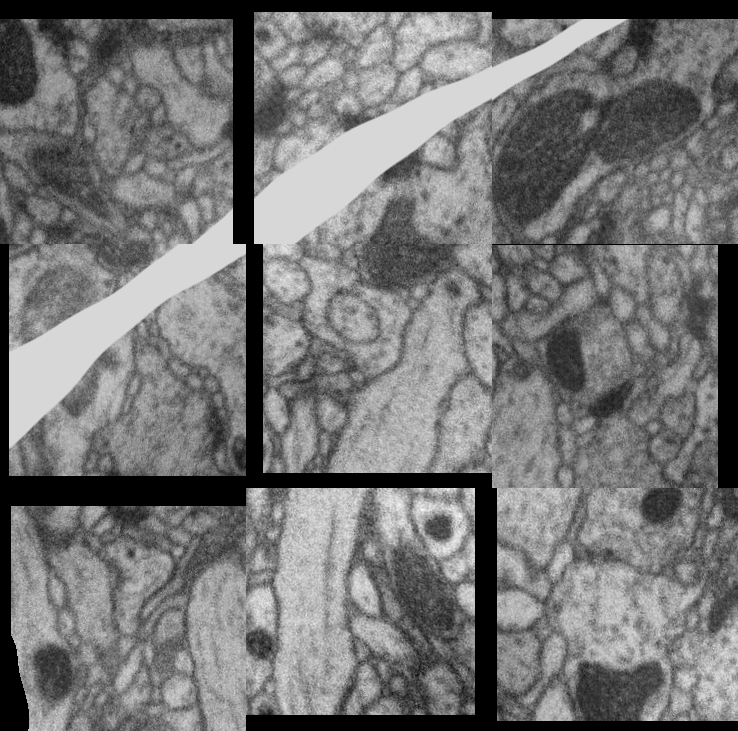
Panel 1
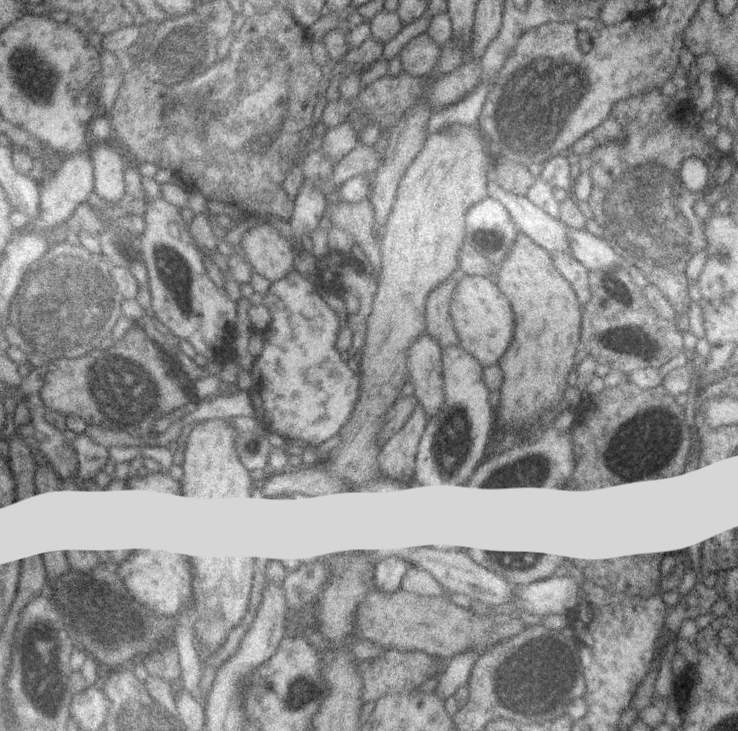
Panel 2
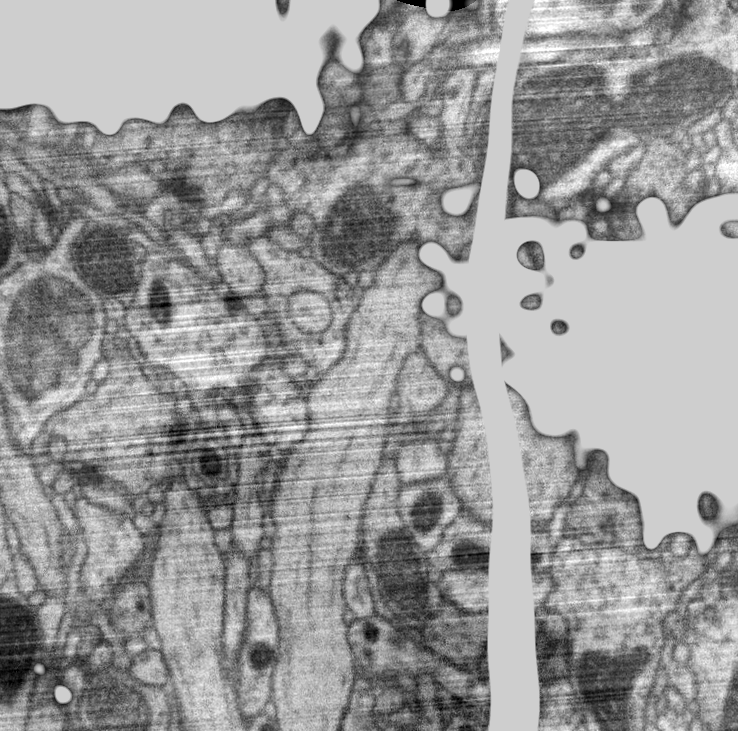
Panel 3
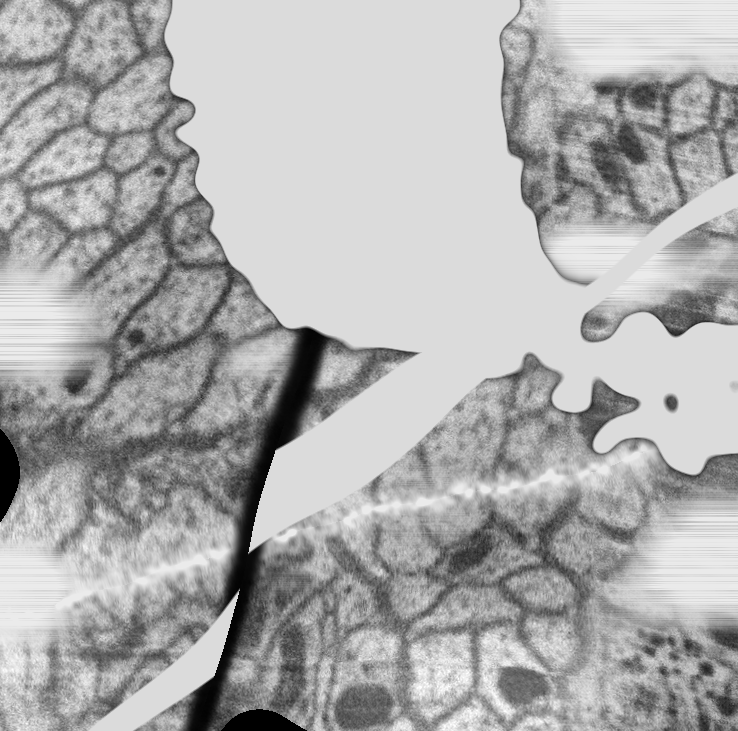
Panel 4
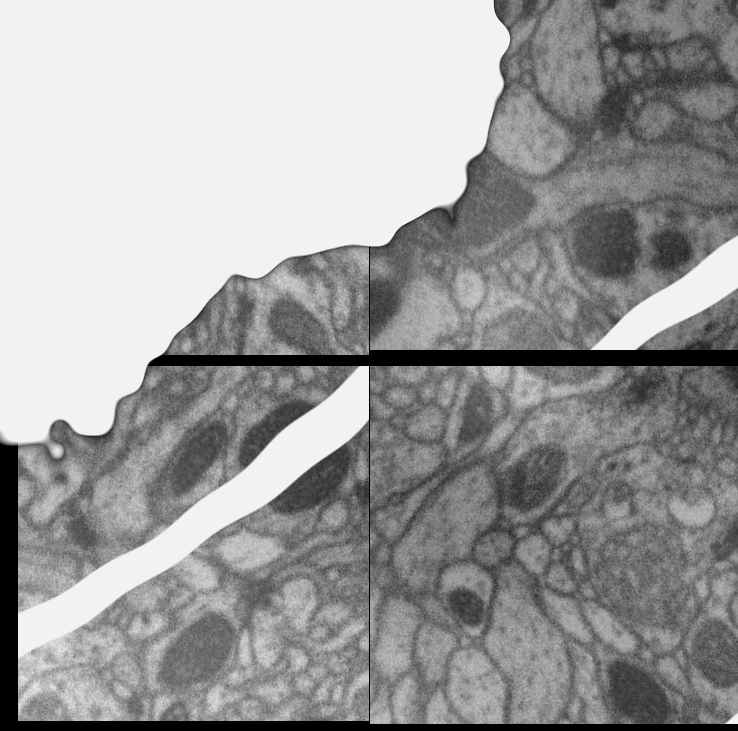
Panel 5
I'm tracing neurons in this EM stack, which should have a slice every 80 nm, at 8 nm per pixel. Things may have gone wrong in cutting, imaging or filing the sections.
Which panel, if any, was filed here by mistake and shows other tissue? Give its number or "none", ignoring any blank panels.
4

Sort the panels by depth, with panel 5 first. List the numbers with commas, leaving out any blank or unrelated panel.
5, 2, 3, 1

